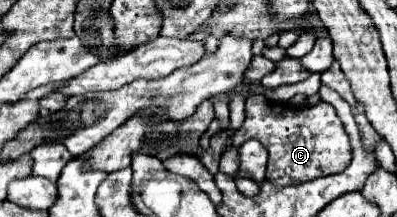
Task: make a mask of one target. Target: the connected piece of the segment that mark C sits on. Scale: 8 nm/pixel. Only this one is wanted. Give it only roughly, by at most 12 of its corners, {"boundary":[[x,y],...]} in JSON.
{"boundary":[[249,95],[233,145],[259,139],[267,179],[341,173],[351,141],[333,105]]}

